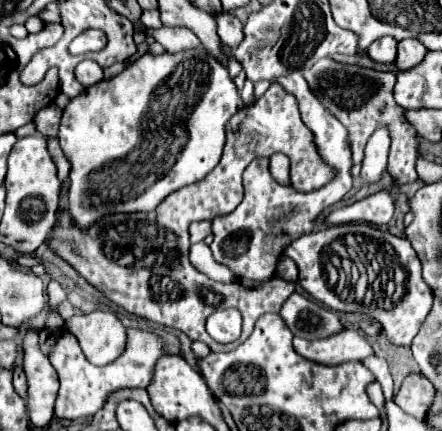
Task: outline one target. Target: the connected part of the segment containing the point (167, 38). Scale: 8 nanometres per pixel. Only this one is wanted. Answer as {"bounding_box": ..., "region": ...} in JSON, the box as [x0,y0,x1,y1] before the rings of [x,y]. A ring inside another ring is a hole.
{"bounding_box":[152,27,200,53],"region":[[[162,27],[162,29],[156,29],[152,37],[170,53],[194,49],[200,45],[198,37],[190,29],[184,29],[184,27]]]}

